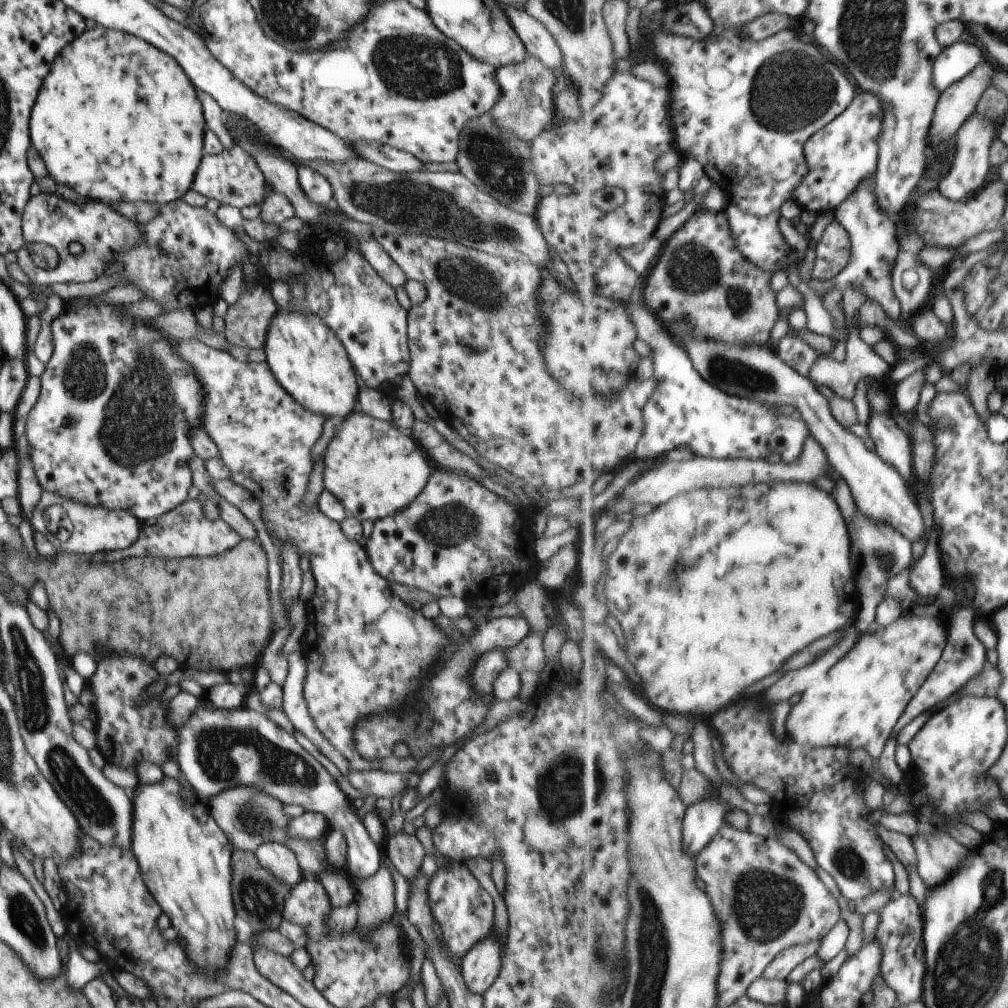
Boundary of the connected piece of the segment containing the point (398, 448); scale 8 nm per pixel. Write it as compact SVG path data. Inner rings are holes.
M351 411L339 423L339 430L333 433L322 454L322 488L332 494L360 522L375 522L405 508L425 486L434 469L422 448L409 434L394 427L389 421L373 418L361 411Z

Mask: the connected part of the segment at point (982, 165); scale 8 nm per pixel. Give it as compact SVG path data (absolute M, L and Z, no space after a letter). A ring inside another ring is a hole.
M976 113L963 124L963 128L957 134L959 152L957 152L951 172L941 182L941 188L939 188L941 196L945 196L953 202L961 202L961 200L973 198L977 192L981 192L990 183L995 170L989 162L989 148L991 148L991 142L997 138L1000 126L999 119L987 118L987 116Z

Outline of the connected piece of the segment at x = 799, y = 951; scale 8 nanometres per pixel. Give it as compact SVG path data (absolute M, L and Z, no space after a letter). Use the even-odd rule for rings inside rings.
M811 940L811 942L782 950L766 968L763 977L785 980L799 964L803 964L807 958L815 956L819 952L819 946L821 946L821 940Z

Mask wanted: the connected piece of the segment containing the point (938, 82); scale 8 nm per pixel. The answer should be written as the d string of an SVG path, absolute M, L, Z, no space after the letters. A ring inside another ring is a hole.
M978 41L972 44L959 42L947 47L947 50L943 49L943 56L939 56L935 62L935 86L943 92L945 88L963 80L984 60L984 52Z

